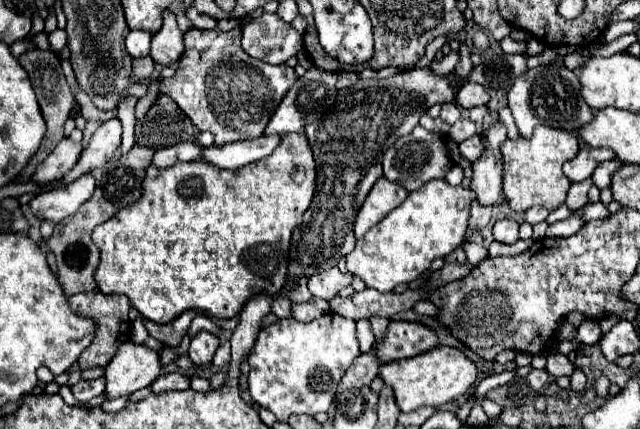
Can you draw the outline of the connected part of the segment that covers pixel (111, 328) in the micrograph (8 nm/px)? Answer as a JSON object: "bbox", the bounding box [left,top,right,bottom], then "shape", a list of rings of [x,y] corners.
{"bbox":[69,290,129,370],"shape":[[[99,290],[75,294],[69,298],[71,310],[81,318],[91,318],[95,322],[95,338],[93,342],[81,352],[79,366],[81,370],[93,368],[93,366],[107,366],[111,358],[115,356],[117,348],[129,340],[129,300],[121,294],[103,294]]]}

